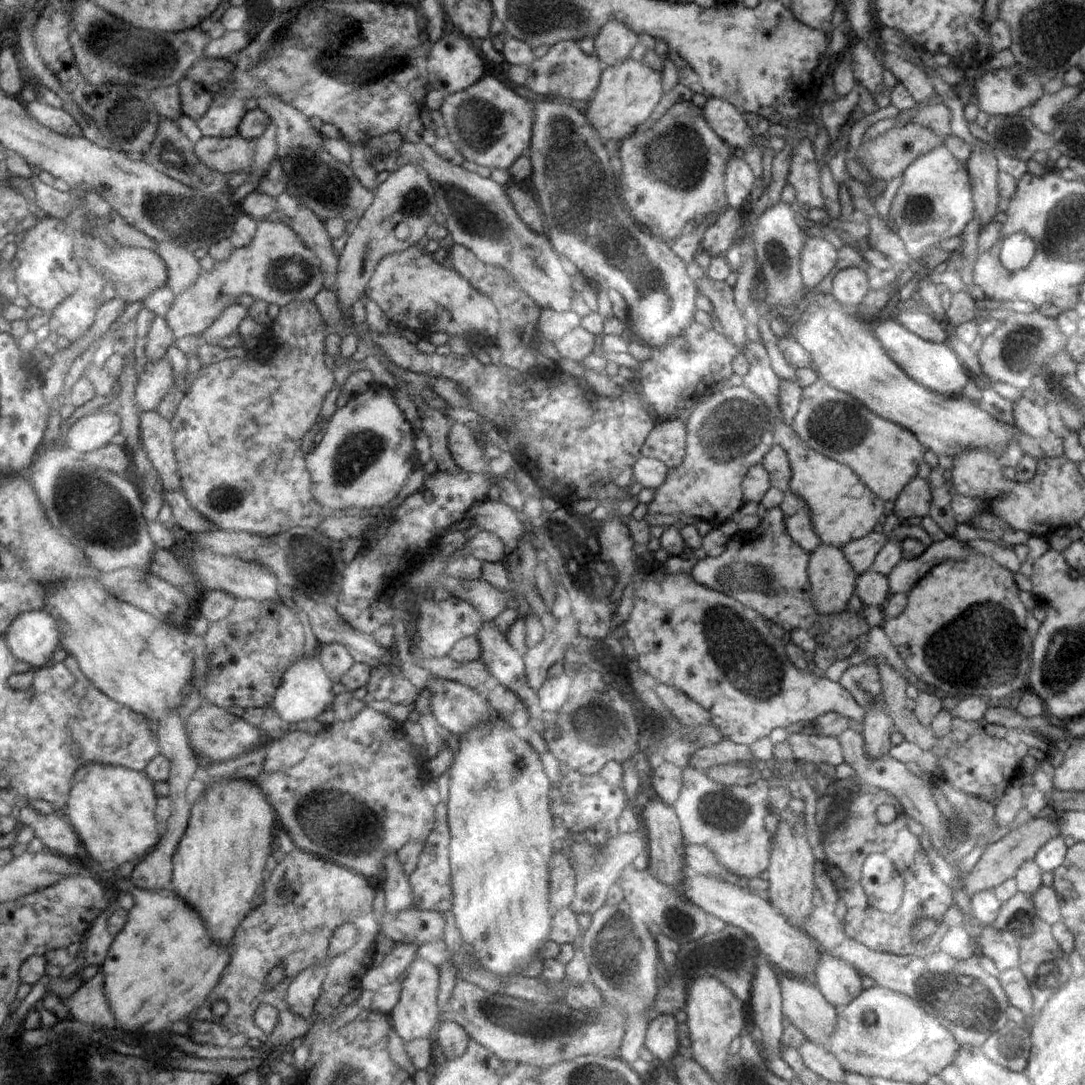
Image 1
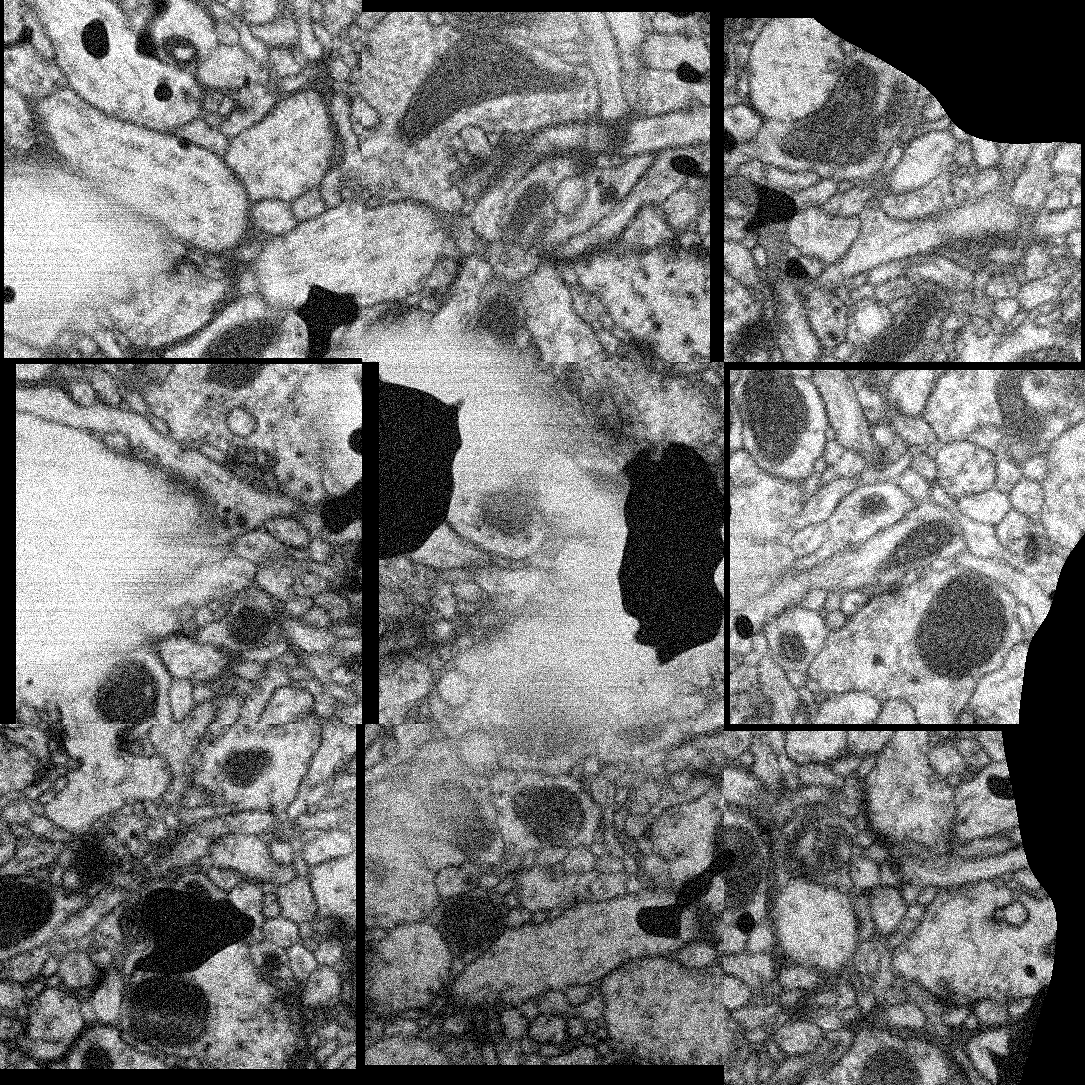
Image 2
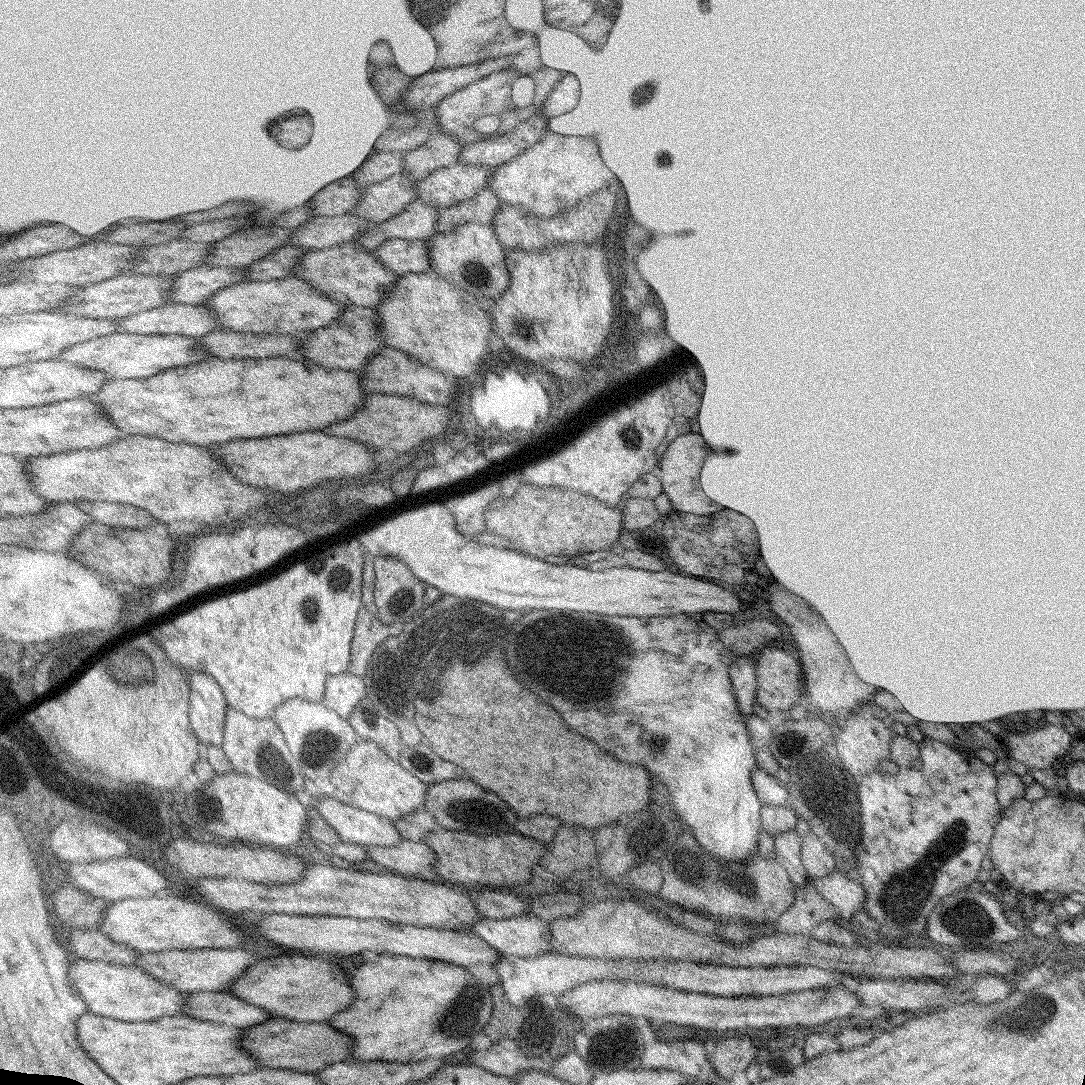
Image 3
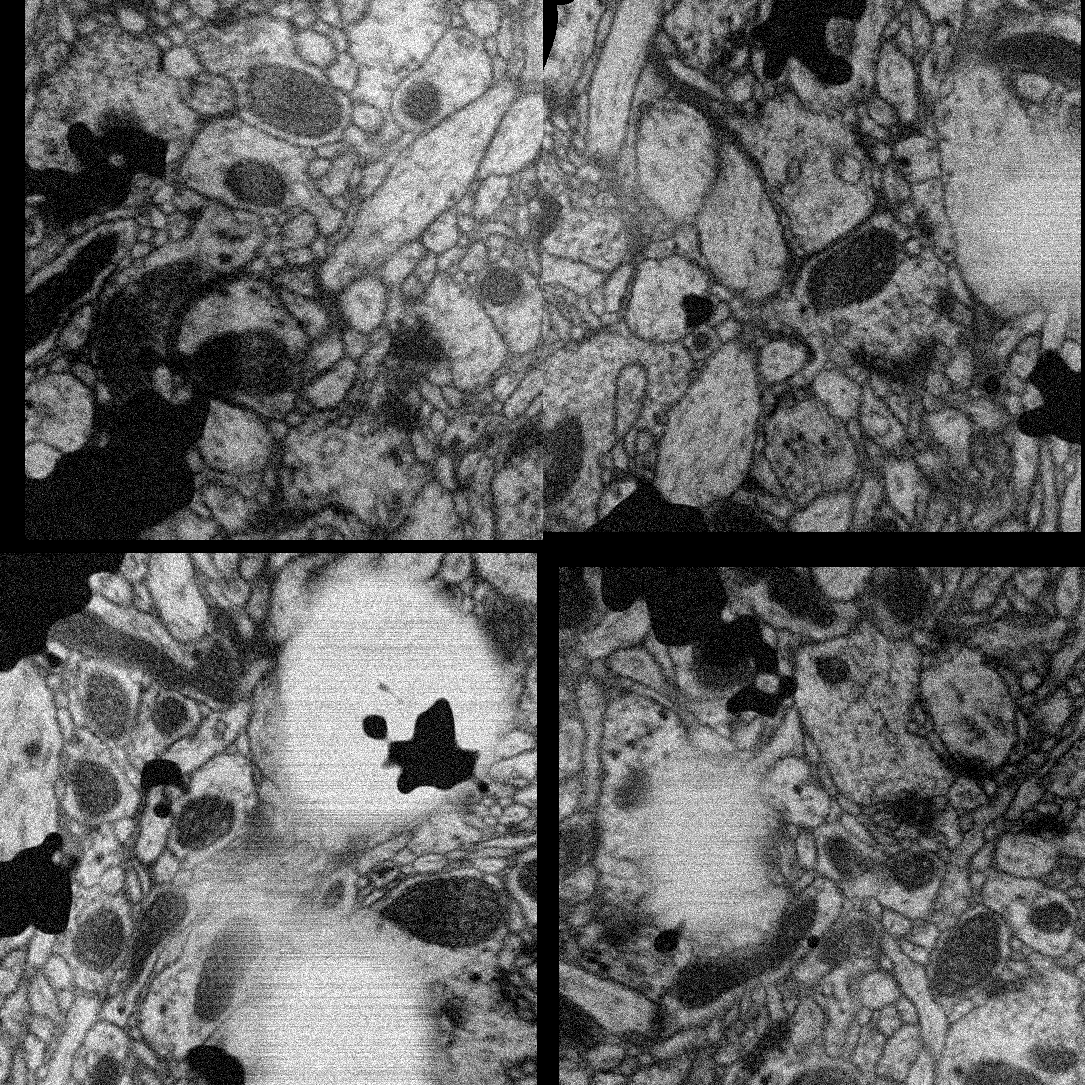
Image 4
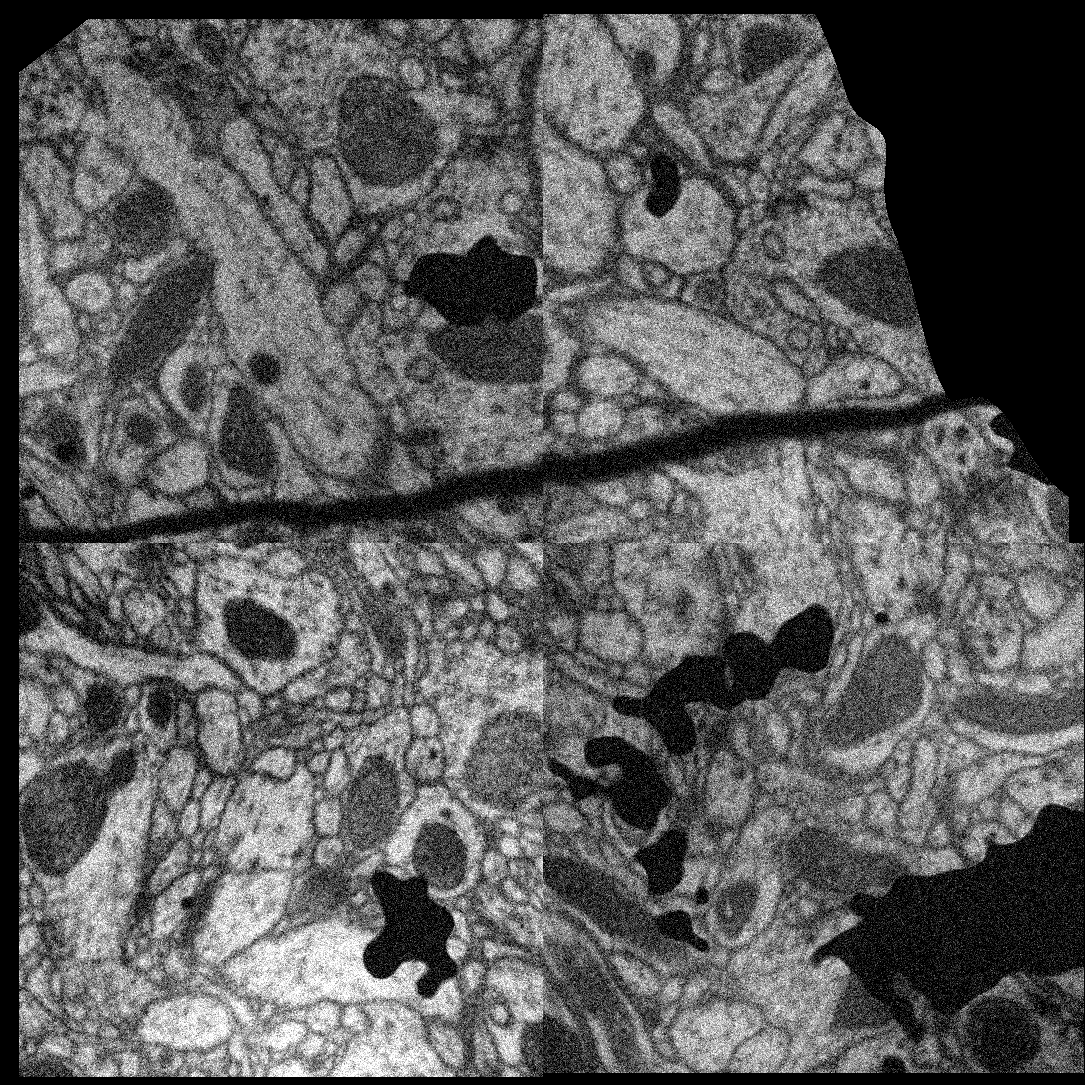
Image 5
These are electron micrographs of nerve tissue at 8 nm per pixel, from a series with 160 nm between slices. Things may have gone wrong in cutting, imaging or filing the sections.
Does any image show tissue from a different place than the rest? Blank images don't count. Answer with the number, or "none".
3

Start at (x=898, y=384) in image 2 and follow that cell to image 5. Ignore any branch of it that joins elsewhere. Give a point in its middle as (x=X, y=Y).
(x=972, y=785)

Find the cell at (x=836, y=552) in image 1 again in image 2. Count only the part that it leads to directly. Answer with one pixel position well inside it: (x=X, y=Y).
(x=248, y=854)

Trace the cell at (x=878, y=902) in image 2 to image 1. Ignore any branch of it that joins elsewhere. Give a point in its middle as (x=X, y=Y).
(x=612, y=43)

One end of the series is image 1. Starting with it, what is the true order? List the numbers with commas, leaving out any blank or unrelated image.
1, 4, 5, 2

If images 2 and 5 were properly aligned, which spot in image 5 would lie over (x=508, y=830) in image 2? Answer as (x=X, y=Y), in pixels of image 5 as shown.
(x=396, y=833)

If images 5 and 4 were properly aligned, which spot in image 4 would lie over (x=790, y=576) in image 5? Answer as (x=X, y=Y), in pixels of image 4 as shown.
(x=877, y=750)

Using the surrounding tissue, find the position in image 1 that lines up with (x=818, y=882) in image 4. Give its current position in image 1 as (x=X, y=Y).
(x=161, y=280)

